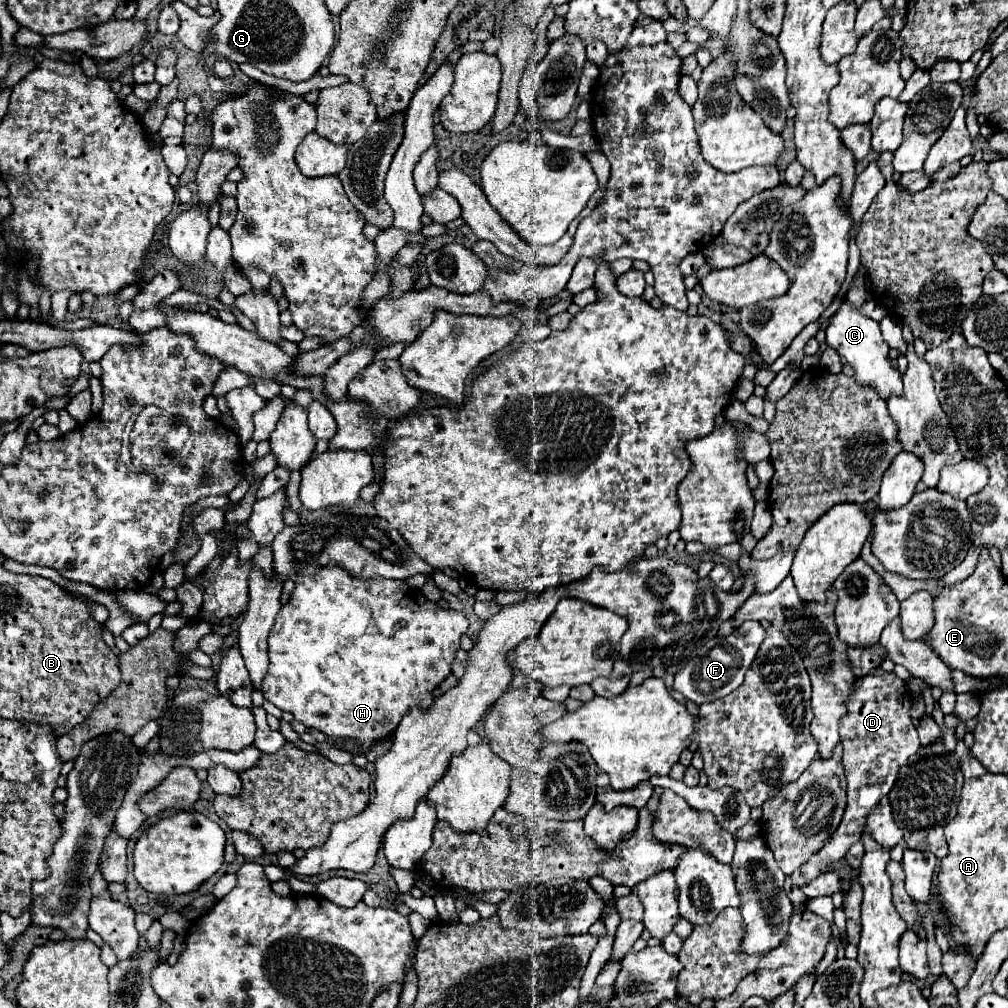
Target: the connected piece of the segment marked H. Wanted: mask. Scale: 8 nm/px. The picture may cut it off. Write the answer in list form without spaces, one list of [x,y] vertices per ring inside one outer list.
[[[328,563],[324,567],[318,567],[312,577],[296,577],[296,589],[290,595],[290,601],[286,605],[282,605],[282,609],[276,615],[276,623],[268,635],[268,673],[262,679],[262,695],[266,701],[274,703],[278,709],[288,711],[294,715],[296,721],[304,723],[306,727],[314,727],[318,731],[322,731],[324,735],[328,735],[330,739],[334,739],[336,743],[340,741],[352,741],[356,747],[352,749],[354,753],[364,755],[366,751],[370,751],[374,747],[376,741],[384,741],[390,739],[398,727],[398,723],[402,721],[404,715],[408,715],[414,707],[418,709],[430,709],[434,697],[434,689],[450,675],[450,665],[452,659],[456,655],[456,651],[460,649],[460,635],[464,635],[468,629],[468,619],[462,611],[454,611],[454,609],[442,609],[438,603],[428,601],[420,589],[410,587],[406,581],[398,581],[398,579],[380,579],[380,577],[372,577],[372,579],[358,579],[354,575],[350,575],[348,571],[344,571],[338,563]]]

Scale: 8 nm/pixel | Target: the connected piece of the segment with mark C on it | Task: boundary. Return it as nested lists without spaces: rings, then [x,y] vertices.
[[[842,303],[842,307],[830,317],[830,325],[826,329],[826,343],[848,361],[848,365],[854,369],[854,379],[864,385],[872,385],[880,393],[880,397],[888,399],[892,393],[902,393],[902,377],[888,361],[890,347],[882,339],[880,323],[866,317],[862,313],[862,307]]]

